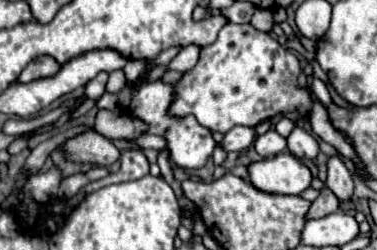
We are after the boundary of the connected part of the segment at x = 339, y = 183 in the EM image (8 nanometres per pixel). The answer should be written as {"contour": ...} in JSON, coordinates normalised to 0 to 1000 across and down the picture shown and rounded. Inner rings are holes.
{"contour":[[[878,628],[873,652],[867,652],[862,748],[878,756],[905,812],[926,812],[931,788],[936,788],[936,692],[894,628]]]}

